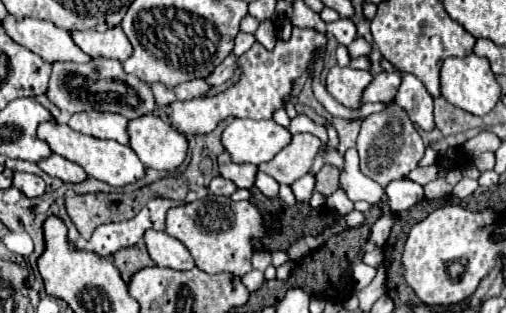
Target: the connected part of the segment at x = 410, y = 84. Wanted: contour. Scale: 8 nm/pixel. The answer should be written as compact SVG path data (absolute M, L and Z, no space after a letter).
M403 73L403 83L399 87L399 93L395 97L395 103L407 111L409 119L421 127L423 131L433 131L435 129L435 119L433 119L433 99L425 91L423 83L409 73Z

